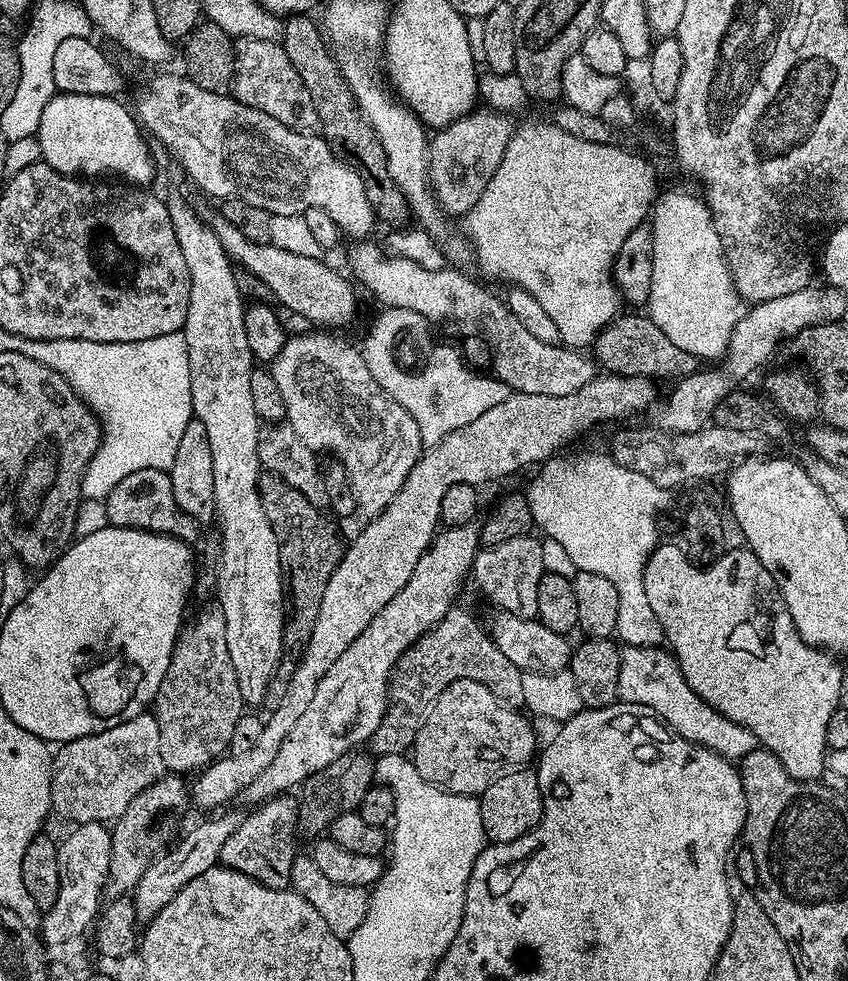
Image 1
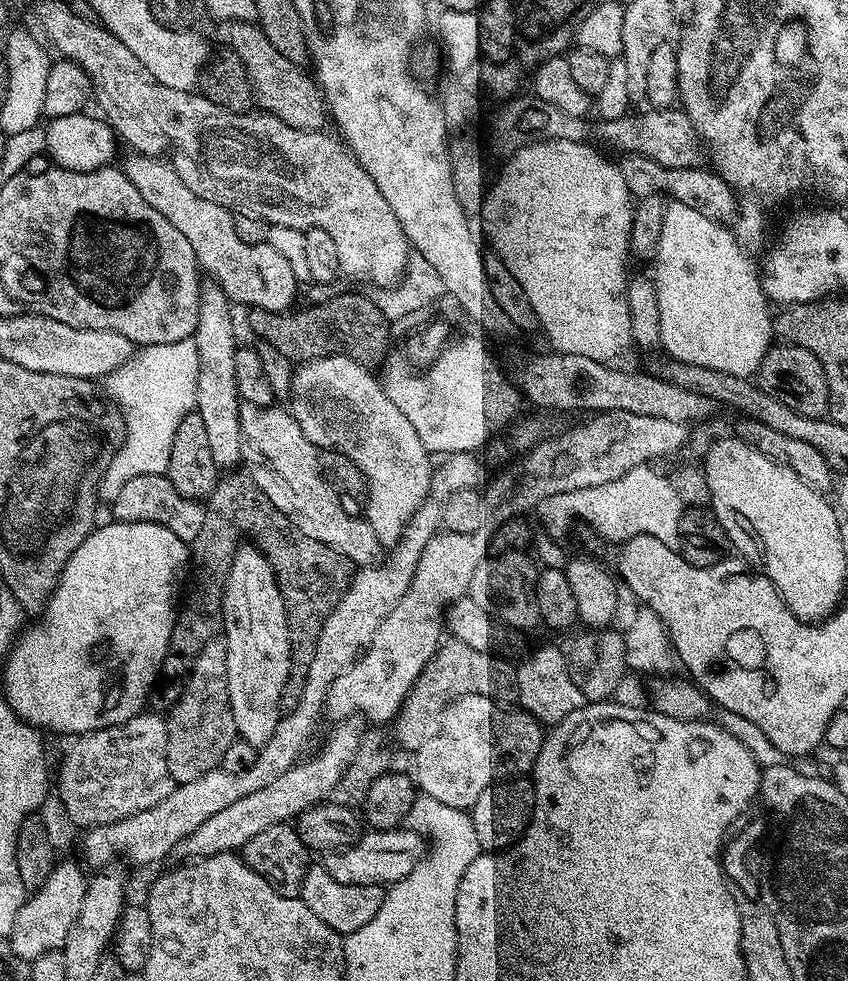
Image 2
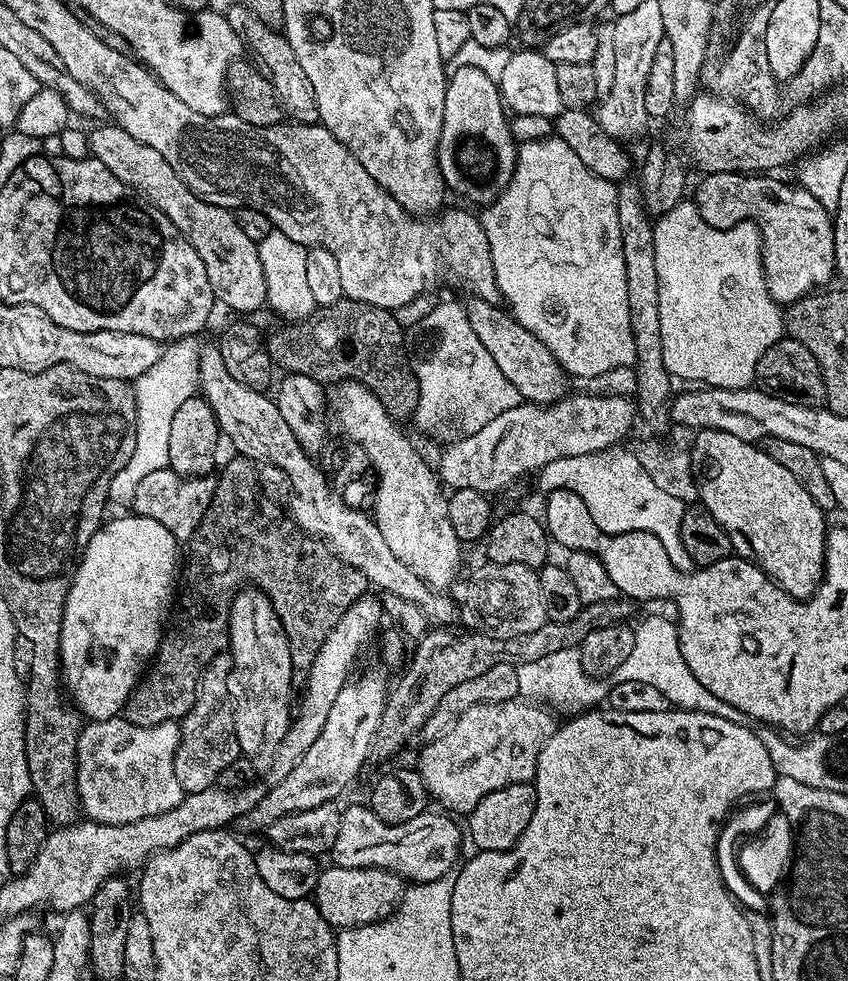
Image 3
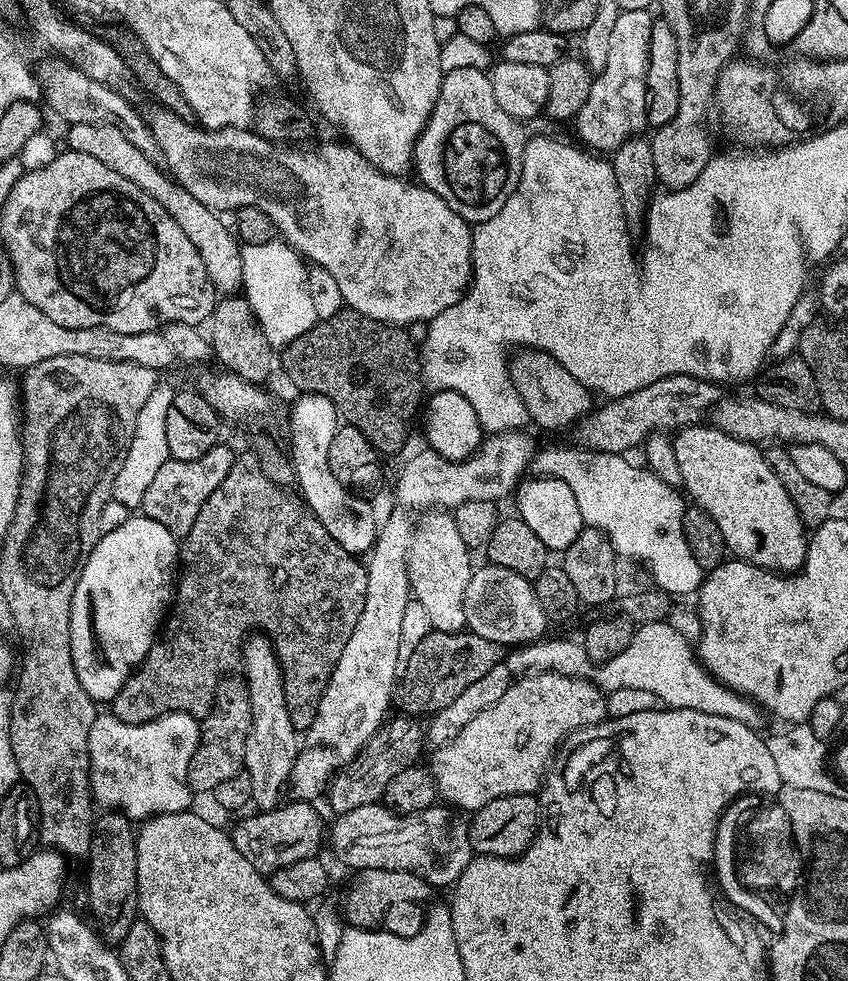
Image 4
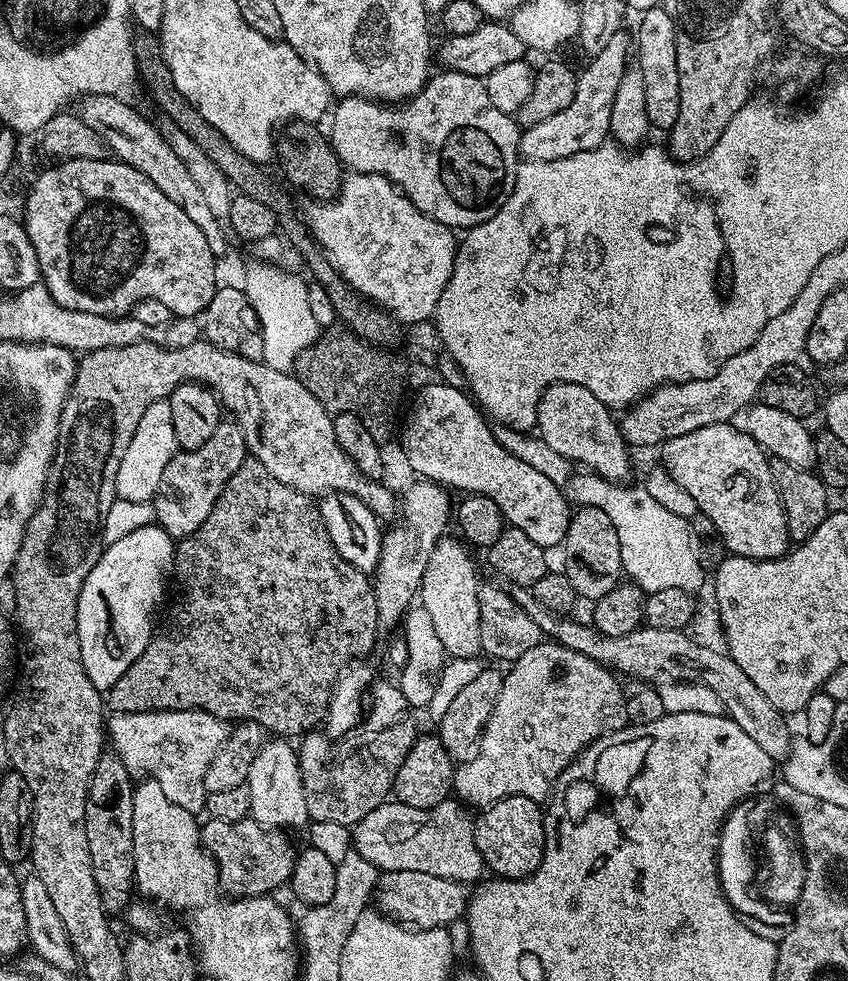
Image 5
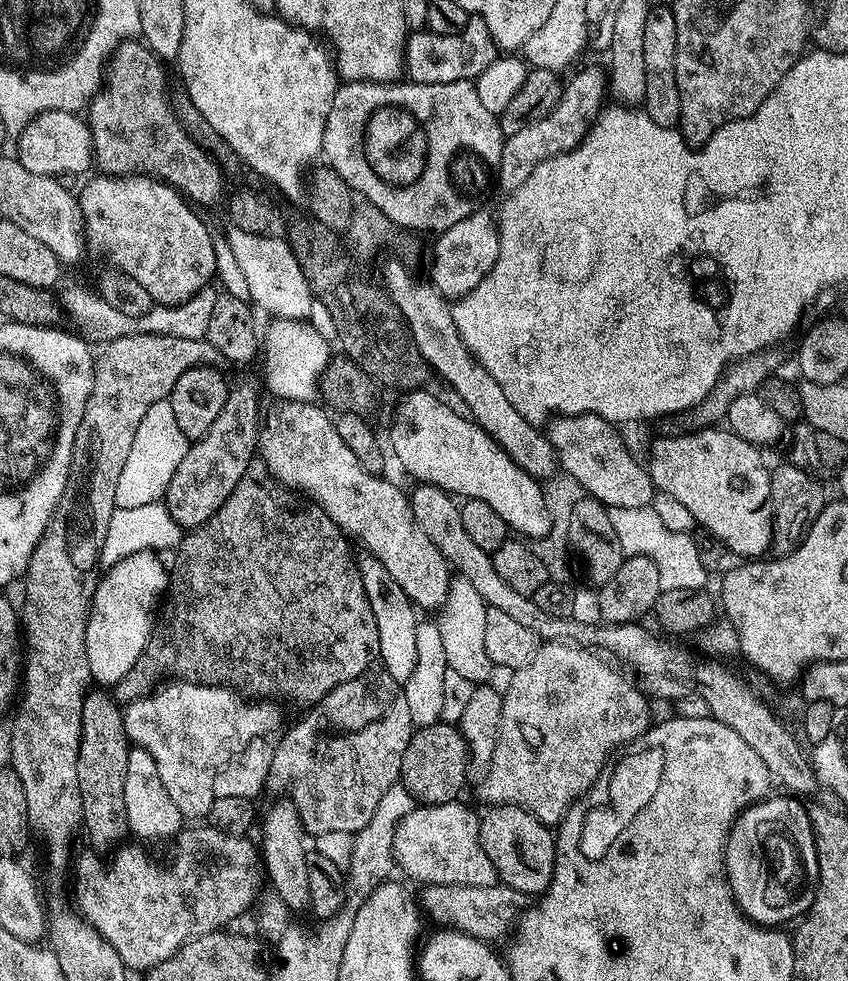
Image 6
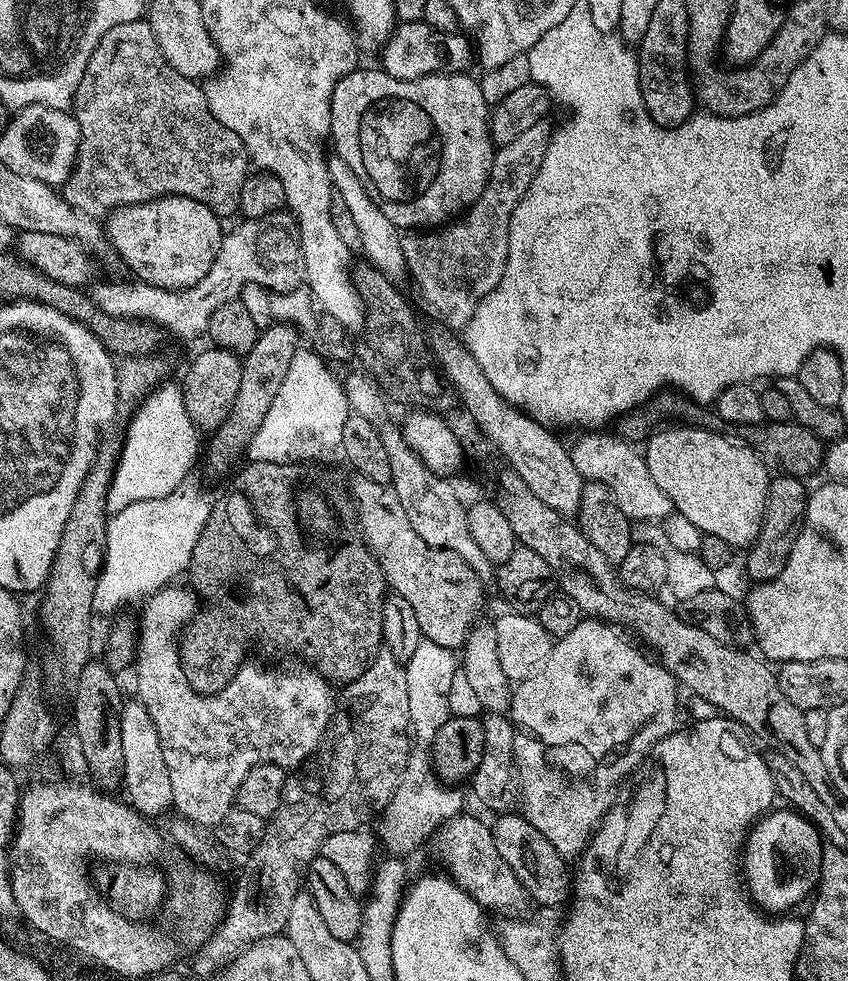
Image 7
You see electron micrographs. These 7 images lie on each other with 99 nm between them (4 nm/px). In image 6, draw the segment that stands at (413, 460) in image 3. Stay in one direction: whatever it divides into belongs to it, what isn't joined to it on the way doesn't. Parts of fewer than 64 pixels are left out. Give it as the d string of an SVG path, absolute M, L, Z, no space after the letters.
M462 578L452 581L447 602L439 611L438 623L442 634L442 646L446 649L446 662L453 673L456 672L464 680L473 680L476 686L483 685L494 673L494 665L490 654L486 654L486 614L488 603Z

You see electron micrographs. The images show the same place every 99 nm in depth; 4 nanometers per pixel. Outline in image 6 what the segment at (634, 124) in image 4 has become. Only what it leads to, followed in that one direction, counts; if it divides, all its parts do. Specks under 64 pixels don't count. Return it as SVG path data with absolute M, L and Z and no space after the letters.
M600 67L584 68L581 72L573 74L564 84L564 92L560 100L542 118L538 118L531 126L522 126L518 134L507 137L502 150L502 158L494 173L495 183L500 183L501 193L507 194L518 190L530 174L534 174L534 166L538 166L551 156L556 156L560 152L569 152L584 140L584 135L592 127L592 121L600 115L604 98L604 88L606 92L606 74Z

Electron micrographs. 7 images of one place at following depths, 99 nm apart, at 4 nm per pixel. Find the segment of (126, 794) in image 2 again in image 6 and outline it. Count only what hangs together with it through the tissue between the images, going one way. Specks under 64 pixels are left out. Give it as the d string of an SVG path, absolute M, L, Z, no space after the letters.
M173 679L172 684L161 683L148 695L129 703L123 709L124 725L129 741L137 747L147 749L154 758L160 771L162 786L166 786L166 794L178 806L181 817L207 817L210 806L216 801L214 794L214 778L228 764L235 760L238 754L250 746L250 742L267 737L280 724L280 712L272 702L257 702L255 699L243 700L231 687L212 687L188 683L185 680Z

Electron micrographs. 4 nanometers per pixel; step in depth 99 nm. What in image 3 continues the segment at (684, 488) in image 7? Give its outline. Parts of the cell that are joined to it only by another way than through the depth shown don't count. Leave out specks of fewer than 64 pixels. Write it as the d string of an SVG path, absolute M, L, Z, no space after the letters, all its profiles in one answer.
M722 430L697 431L691 454L699 503L710 510L722 530L726 530L733 553L744 560L751 560L796 600L810 599L824 576L825 509L818 507L814 498L806 494L802 482L798 482L798 478L794 478L786 466L778 466L778 462L774 462L763 447L734 438L734 434L726 434Z

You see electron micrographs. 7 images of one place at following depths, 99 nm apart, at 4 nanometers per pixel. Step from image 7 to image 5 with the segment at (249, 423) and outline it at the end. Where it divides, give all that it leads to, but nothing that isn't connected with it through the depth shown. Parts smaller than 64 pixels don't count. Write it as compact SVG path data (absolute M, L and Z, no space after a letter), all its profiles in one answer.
M221 419L218 430L214 430L214 434L210 434L210 439L202 442L202 446L189 452L177 451L176 456L170 458L166 470L162 470L162 482L158 482L156 495L150 501L156 511L155 521L173 541L179 542L192 536L198 526L210 518L210 510L214 510L222 490L226 490L226 482L234 478L238 466L242 466L242 462L247 459L246 438L235 419Z

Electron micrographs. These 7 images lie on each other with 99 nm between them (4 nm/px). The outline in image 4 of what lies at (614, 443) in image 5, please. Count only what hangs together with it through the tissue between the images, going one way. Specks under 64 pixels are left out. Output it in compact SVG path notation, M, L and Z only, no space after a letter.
M520 350L511 357L508 373L528 411L528 419L548 432L560 432L572 423L583 421L593 411L593 393L566 366L562 366L552 355L543 350Z

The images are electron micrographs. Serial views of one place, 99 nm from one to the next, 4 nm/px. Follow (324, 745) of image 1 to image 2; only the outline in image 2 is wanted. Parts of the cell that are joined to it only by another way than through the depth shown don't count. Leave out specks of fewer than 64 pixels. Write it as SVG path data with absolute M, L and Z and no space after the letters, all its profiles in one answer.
M481 523L471 534L454 534L442 530L432 536L430 542L423 547L407 593L398 600L398 605L394 606L390 614L382 620L381 625L374 632L372 643L368 644L355 663L331 684L325 700L324 712L327 717L329 715L334 722L343 722L360 714L366 716L369 719L368 722L372 724L386 724L386 721L389 723L395 719L422 669L432 660L433 654L439 648L444 632L444 611L449 604L469 595L474 572L478 565L487 559L492 536L496 532L495 528L484 528L484 524Z

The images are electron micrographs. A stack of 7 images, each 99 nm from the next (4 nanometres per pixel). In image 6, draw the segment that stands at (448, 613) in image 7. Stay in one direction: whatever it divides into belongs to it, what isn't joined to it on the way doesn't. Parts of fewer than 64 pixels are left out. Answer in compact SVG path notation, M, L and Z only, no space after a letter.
M311 400L277 403L260 430L259 459L281 484L307 494L353 541L361 540L417 609L439 609L447 602L454 572L438 546L416 524L409 493L383 480L383 475L364 469L350 446L342 442L335 419L317 404Z

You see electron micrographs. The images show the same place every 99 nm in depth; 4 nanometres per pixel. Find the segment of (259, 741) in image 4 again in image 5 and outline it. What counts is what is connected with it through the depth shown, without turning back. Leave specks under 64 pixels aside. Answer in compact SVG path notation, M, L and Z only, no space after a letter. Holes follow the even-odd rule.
M268 738L261 743L254 762L250 764L248 789L250 790L251 819L257 820L263 828L273 830L303 829L309 823L306 810L306 794L302 790L300 758L287 739ZM272 739L272 740L268 740Z

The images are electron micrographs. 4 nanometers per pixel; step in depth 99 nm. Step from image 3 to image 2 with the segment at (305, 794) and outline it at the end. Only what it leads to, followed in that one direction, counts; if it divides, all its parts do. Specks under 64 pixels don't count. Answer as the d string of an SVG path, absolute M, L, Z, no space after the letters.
M347 719L335 725L332 737L324 744L324 749L317 756L301 759L293 768L286 770L282 778L274 778L270 786L262 786L262 790L254 790L254 794L248 794L246 798L240 798L226 810L214 814L194 834L190 834L178 842L174 853L175 859L180 862L189 858L213 856L219 852L236 852L254 838L254 834L262 834L266 826L286 824L295 821L307 808L313 808L315 804L327 801L335 793L338 780L342 774L346 774L346 766L354 758L360 741L361 725L356 725L355 719Z

